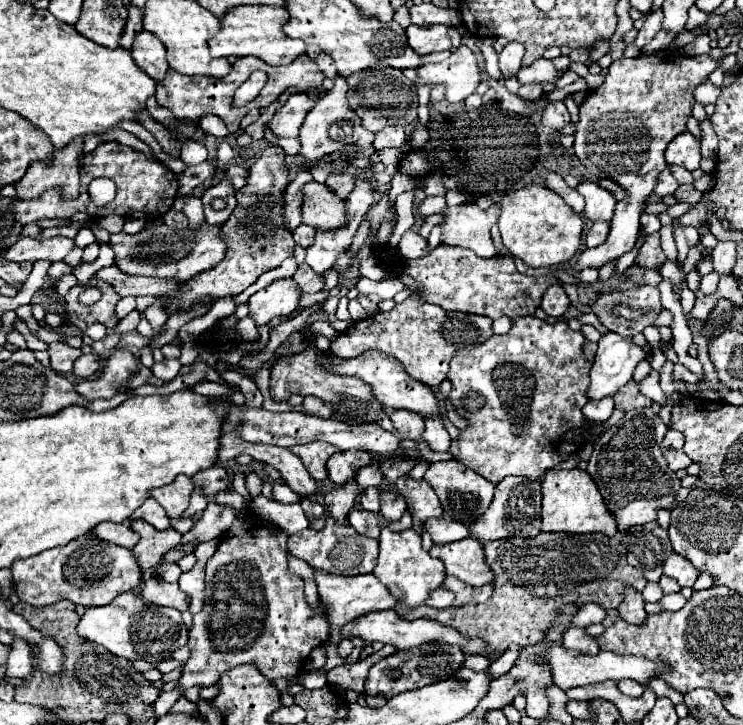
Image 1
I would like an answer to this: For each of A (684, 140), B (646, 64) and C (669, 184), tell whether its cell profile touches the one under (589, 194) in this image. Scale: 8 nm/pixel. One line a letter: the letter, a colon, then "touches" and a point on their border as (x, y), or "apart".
A: apart
B: touches (613, 212)
C: apart

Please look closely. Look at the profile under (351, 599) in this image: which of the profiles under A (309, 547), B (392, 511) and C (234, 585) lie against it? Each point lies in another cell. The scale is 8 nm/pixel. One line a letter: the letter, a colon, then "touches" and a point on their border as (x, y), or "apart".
A: touches (341, 574)
B: apart
C: touches (327, 627)

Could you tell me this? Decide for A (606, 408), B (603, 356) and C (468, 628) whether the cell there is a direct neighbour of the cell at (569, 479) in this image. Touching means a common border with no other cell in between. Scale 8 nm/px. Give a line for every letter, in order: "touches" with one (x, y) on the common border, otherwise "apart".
A: apart
B: apart
C: touches (579, 533)

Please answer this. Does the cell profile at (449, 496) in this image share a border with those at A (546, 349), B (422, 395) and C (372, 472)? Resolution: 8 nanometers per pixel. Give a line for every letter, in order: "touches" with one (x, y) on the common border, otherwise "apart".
A: touches (475, 471)
B: apart
C: apart

